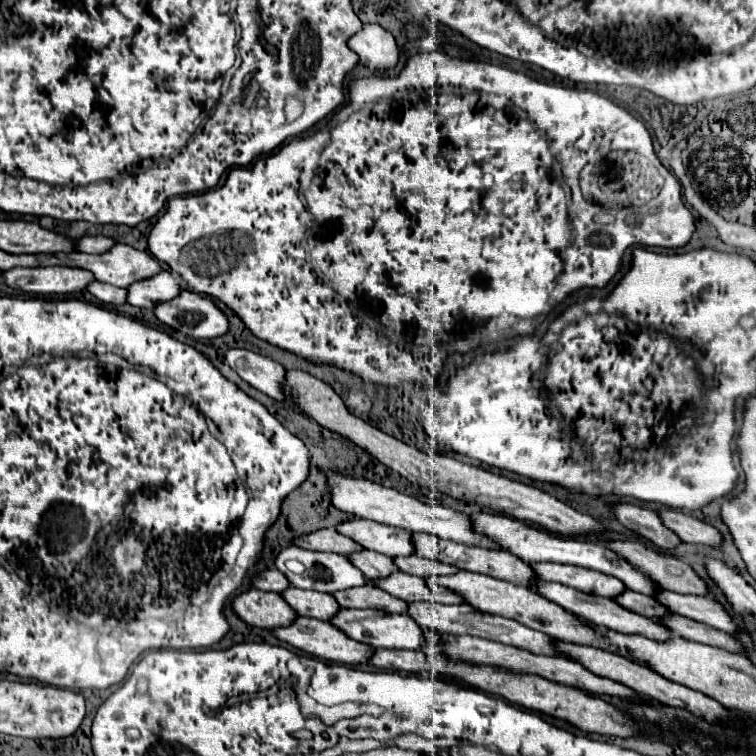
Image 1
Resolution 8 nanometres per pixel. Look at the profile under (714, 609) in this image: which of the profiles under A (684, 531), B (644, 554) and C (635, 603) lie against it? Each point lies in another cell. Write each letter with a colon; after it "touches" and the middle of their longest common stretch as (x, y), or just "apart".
A: apart
B: touches (681, 593)
C: touches (661, 604)

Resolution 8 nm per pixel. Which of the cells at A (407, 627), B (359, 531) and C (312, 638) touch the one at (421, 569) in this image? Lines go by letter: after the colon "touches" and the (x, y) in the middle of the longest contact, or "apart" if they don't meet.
A: apart
B: touches (403, 555)
C: apart

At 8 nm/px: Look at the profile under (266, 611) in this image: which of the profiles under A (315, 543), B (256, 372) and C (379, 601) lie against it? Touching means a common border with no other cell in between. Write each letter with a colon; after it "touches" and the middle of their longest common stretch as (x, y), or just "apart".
A: apart
B: apart
C: apart

